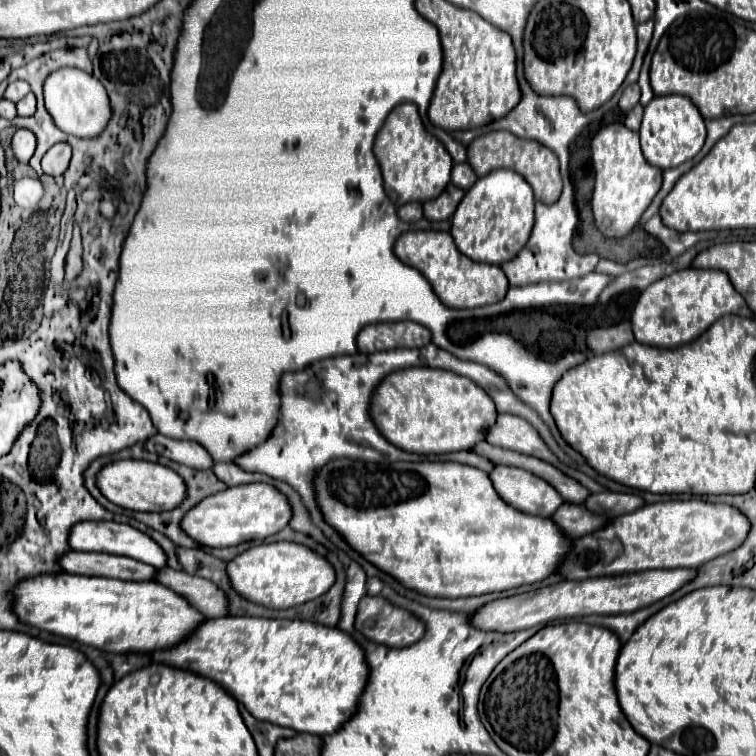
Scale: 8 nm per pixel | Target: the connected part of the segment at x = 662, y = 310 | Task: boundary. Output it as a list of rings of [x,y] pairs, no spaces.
[[[685,268],[653,282],[641,292],[635,310],[631,314],[635,340],[647,346],[673,348],[677,344],[691,342],[703,334],[717,318],[737,314],[743,306],[743,298],[731,286],[725,272],[719,270],[695,270]]]

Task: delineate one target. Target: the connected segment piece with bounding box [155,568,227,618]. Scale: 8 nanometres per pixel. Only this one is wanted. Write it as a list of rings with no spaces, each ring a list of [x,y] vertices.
[[[159,568],[155,574],[155,582],[183,596],[205,618],[221,618],[227,614],[225,594],[217,586],[211,586],[211,582],[207,582],[205,578],[195,578],[181,570]]]

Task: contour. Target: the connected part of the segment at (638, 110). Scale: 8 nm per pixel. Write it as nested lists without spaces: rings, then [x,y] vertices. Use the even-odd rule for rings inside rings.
[[[637,104],[637,106],[627,114],[627,118],[625,118],[625,126],[637,132],[637,130],[639,130],[639,124],[641,124],[641,118],[643,118],[643,106]]]

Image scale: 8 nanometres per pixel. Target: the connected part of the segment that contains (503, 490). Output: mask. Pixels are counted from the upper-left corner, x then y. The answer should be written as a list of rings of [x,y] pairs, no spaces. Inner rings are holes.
[[[495,466],[489,474],[499,498],[519,512],[533,516],[551,516],[563,498],[547,482],[515,466]]]

